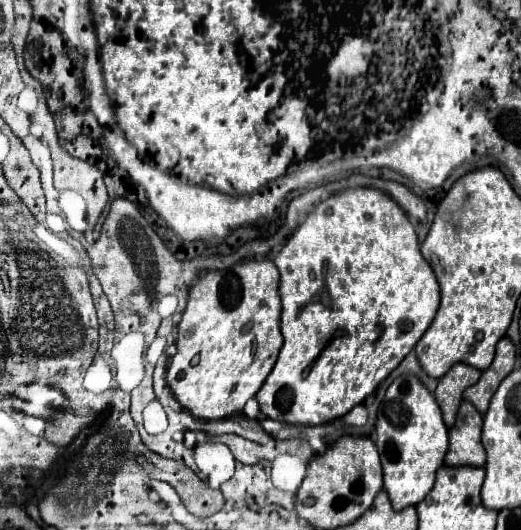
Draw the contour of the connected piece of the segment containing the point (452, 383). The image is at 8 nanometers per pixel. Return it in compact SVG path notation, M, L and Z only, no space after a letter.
M459 363L447 371L447 377L443 375L439 379L439 385L435 389L435 399L441 407L441 413L443 413L447 427L453 427L453 423L455 423L457 409L463 401L463 391L467 387L471 387L475 381L479 381L479 377L481 377L479 369L465 365L465 363Z

